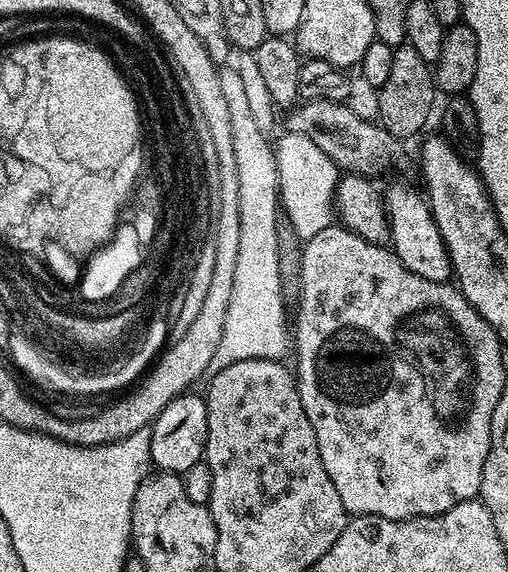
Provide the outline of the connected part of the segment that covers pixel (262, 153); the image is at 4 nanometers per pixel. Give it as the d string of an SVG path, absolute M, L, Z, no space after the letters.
M233 67L222 68L219 72L219 83L223 87L223 95L227 95L227 111L231 115L231 127L233 128L233 138L235 139L235 159L239 167L239 201L241 207L241 227L239 229L239 260L235 263L235 287L231 291L231 303L227 311L227 323L223 327L223 339L219 341L219 347L215 349L215 359L211 359L210 370L216 371L227 367L231 363L239 363L243 359L255 359L256 357L266 357L272 361L284 358L285 352L291 349L291 321L285 318L285 285L281 282L281 221L283 208L281 200L280 173L277 170L277 154L274 146L269 145L270 138L263 131L259 131L258 124L255 123L255 115L251 115L250 104L247 103L246 92L243 89L243 82L237 71Z

